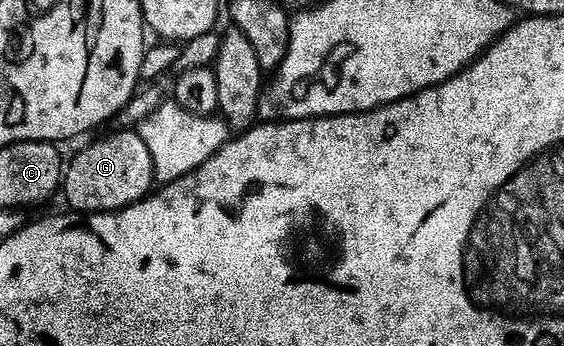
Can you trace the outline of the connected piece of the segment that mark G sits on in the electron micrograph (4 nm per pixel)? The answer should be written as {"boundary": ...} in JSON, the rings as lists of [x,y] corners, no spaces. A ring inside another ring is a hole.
{"boundary":[[[123,127],[116,133],[107,133],[91,141],[75,158],[66,162],[61,178],[61,197],[68,201],[74,212],[104,213],[124,209],[152,192],[155,172],[151,149],[134,128]]]}

